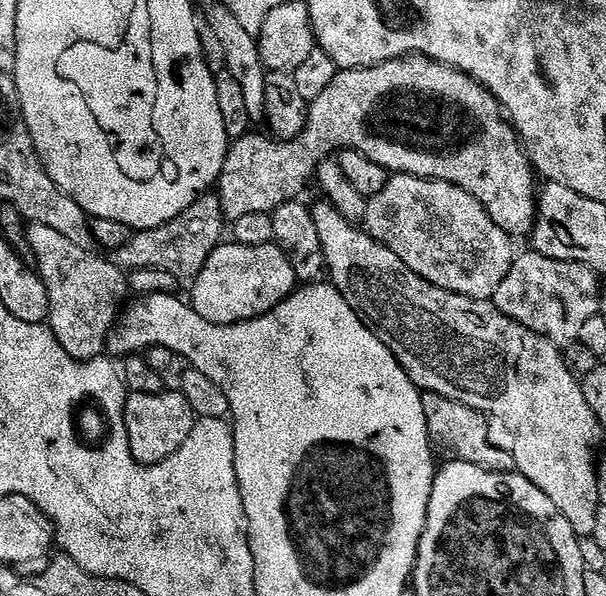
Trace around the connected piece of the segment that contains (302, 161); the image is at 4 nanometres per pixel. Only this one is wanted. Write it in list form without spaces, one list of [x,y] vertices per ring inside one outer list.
[[[415,55],[399,57],[393,61],[384,61],[380,65],[375,65],[369,69],[346,69],[337,72],[336,77],[329,83],[329,86],[318,95],[315,101],[308,105],[308,122],[304,124],[304,129],[296,137],[291,139],[269,139],[267,136],[265,137],[245,135],[235,138],[231,142],[228,156],[224,158],[224,171],[220,173],[218,178],[218,190],[220,189],[218,200],[220,212],[229,222],[233,223],[244,215],[254,215],[255,213],[271,215],[275,213],[279,205],[297,200],[301,196],[299,193],[303,191],[304,184],[308,180],[313,180],[316,168],[319,167],[321,161],[339,150],[353,149],[362,155],[366,155],[366,159],[378,163],[383,169],[388,170],[389,174],[425,177],[428,181],[448,181],[451,185],[457,185],[462,191],[469,193],[474,199],[478,199],[478,203],[482,203],[482,207],[490,215],[493,223],[513,239],[527,238],[532,232],[532,226],[536,223],[536,214],[538,212],[536,181],[538,182],[538,177],[532,168],[532,162],[528,160],[528,154],[525,153],[524,146],[520,144],[515,128],[506,120],[499,101],[483,85],[479,85],[474,78],[467,77],[465,73],[459,73],[457,69],[451,69],[448,65],[431,61],[429,57],[417,57]]]

